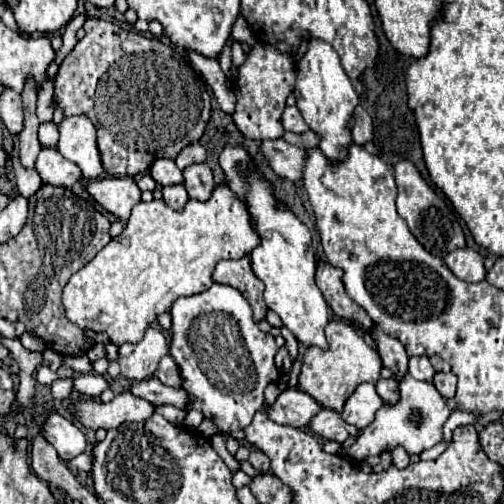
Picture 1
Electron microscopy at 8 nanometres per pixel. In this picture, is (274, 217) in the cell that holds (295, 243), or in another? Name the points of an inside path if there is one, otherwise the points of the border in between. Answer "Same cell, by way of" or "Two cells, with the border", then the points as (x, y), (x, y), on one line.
Same cell, by way of (283, 229)

